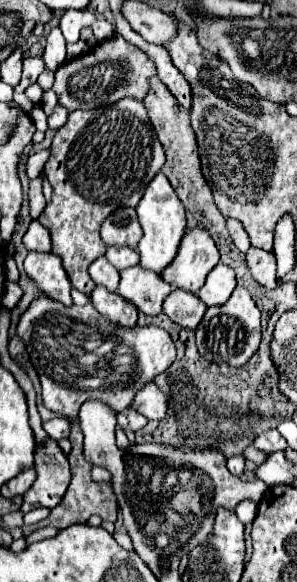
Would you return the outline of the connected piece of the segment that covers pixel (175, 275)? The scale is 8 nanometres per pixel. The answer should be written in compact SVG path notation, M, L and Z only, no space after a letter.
M193 228L187 230L181 238L181 248L173 258L173 264L169 264L169 268L165 268L161 276L175 288L197 294L217 262L219 250L209 232L205 232L203 228Z

